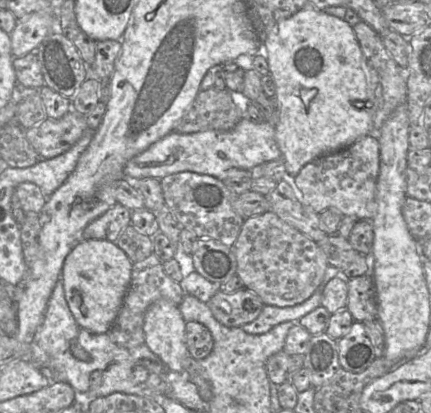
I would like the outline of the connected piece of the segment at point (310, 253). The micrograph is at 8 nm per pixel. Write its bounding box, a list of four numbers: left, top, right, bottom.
[229,211,329,307]

